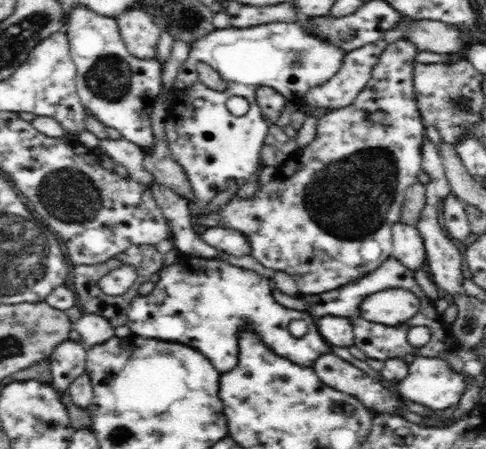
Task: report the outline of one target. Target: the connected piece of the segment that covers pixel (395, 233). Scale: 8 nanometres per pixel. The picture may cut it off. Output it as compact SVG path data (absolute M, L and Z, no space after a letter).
M397 222L392 228L392 243L392 256L403 266L412 271L425 268L425 245L416 225Z

